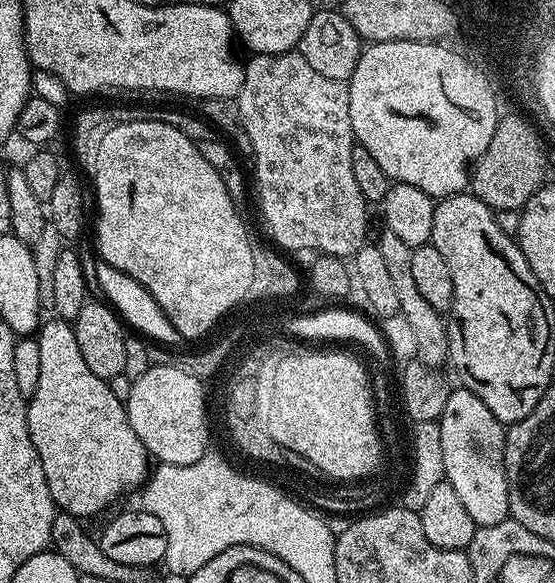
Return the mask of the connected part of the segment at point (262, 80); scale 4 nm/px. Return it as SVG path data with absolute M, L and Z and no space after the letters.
M297 50L281 52L275 56L254 54L249 58L251 60L247 59L242 69L244 82L236 97L236 103L238 105L238 113L242 119L242 125L250 139L252 157L254 156L254 176L258 179L258 204L262 207L262 220L266 223L266 228L270 231L271 238L279 245L274 244L279 249L291 248L294 252L302 252L307 248L308 251L314 252L313 254L321 254L323 256L353 257L354 253L368 240L368 236L366 236L366 208L368 209L368 202L360 194L360 186L356 186L356 178L352 174L352 150L356 141L350 115L348 114L349 87L343 81L324 78L324 74L312 70L312 66L308 66L308 62L304 62L301 52Z

